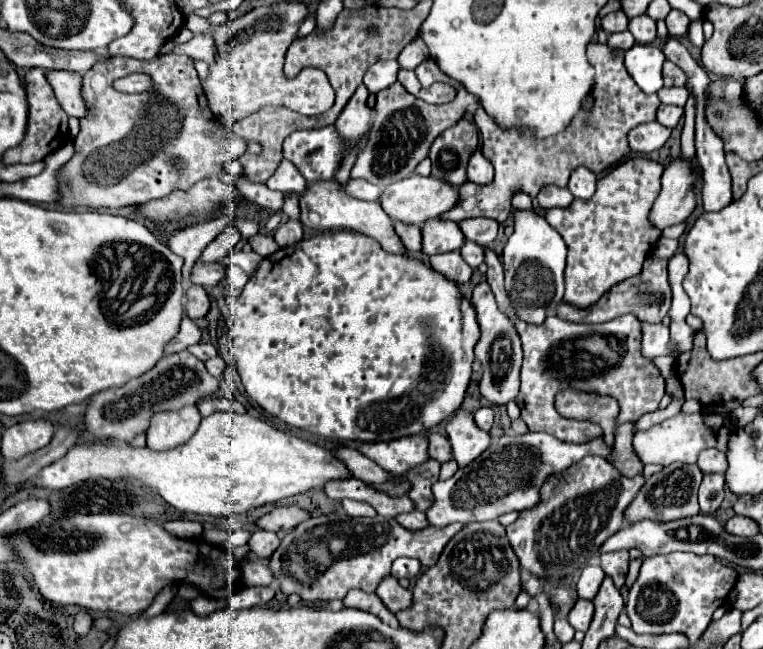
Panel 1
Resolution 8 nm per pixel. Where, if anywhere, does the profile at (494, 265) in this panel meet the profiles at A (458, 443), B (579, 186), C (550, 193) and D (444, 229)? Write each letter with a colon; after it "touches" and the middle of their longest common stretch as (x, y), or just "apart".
A: apart
B: apart
C: apart
D: apart

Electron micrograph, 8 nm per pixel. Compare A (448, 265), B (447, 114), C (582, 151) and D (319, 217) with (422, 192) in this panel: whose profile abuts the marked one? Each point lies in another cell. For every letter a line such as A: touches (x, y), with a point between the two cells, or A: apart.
A: apart
B: touches (400, 180)
C: touches (451, 207)
D: touches (385, 211)

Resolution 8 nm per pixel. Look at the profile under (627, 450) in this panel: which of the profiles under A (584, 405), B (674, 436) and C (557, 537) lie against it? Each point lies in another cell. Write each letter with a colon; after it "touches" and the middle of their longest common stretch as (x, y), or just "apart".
A: touches (614, 438)
B: touches (635, 451)
C: touches (621, 472)

